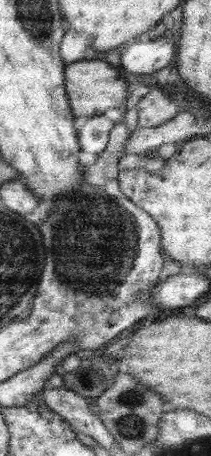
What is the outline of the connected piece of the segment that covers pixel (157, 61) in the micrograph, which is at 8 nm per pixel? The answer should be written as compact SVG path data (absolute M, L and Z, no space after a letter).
M155 38L147 42L135 39L121 52L120 63L133 75L152 74L165 66L175 55L176 42L171 38Z

